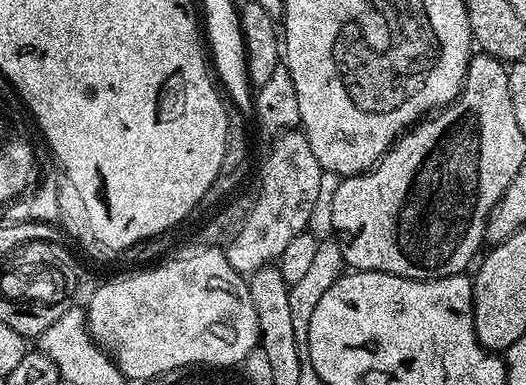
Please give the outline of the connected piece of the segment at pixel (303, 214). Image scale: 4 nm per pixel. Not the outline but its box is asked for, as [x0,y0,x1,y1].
[226,131,322,275]

